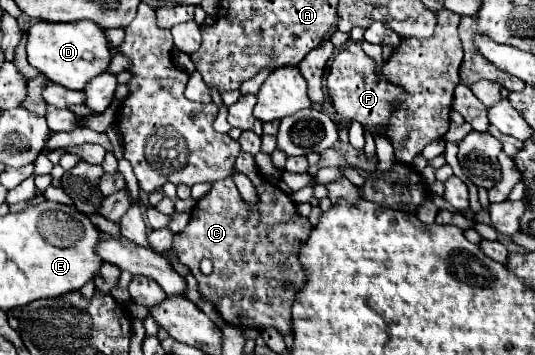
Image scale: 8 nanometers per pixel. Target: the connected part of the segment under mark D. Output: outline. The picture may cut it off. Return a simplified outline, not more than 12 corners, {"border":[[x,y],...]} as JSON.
{"border":[[35,22],[27,60],[69,90],[103,74],[95,22]]}

